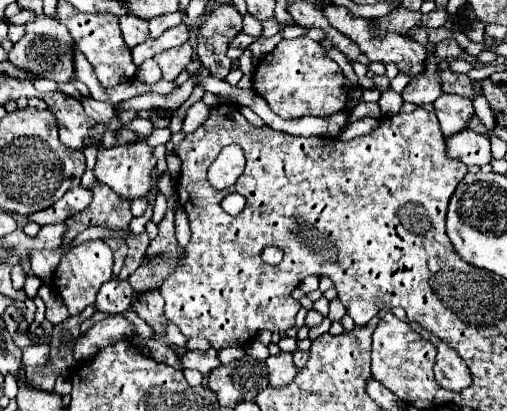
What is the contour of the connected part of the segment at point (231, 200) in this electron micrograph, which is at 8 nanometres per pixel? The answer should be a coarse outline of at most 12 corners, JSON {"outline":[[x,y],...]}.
{"outline":[[231,193],[221,201],[229,215],[241,213],[245,197]]}

